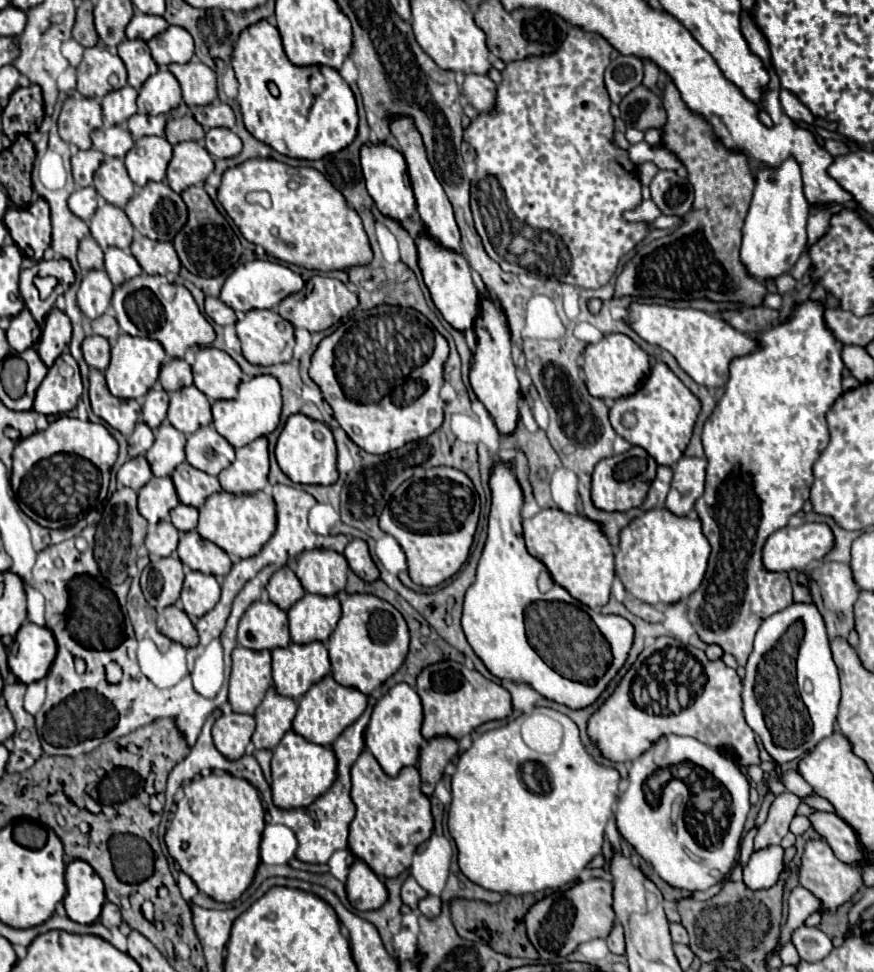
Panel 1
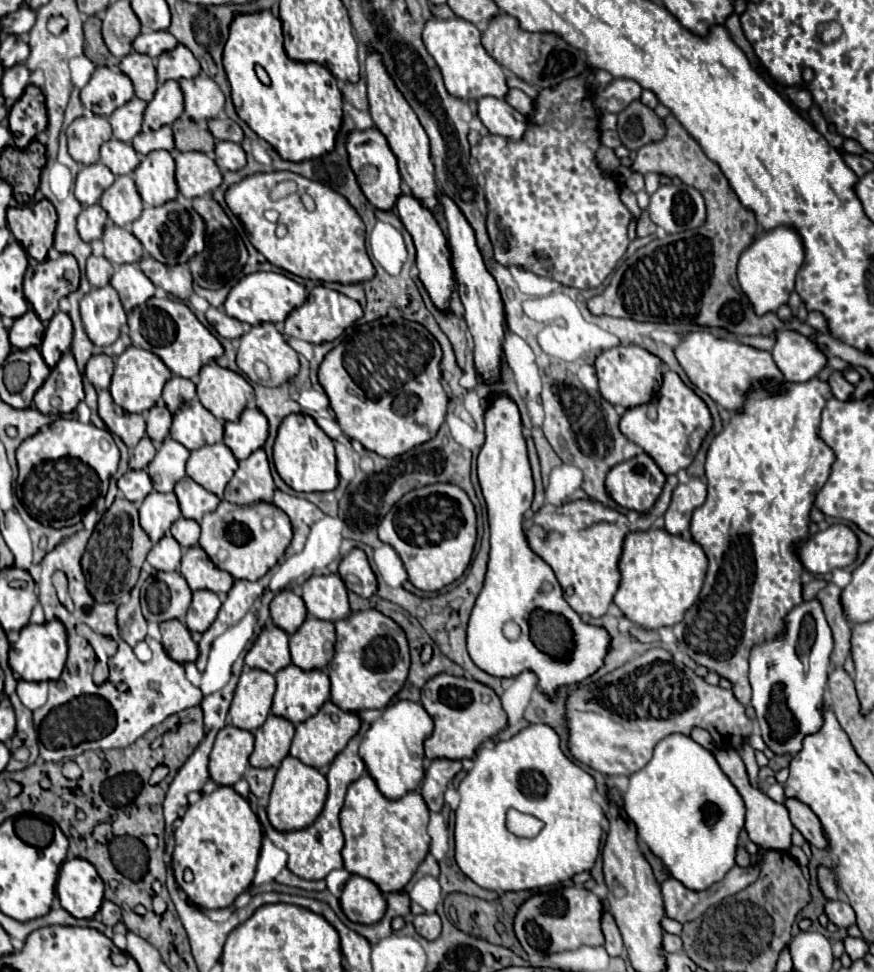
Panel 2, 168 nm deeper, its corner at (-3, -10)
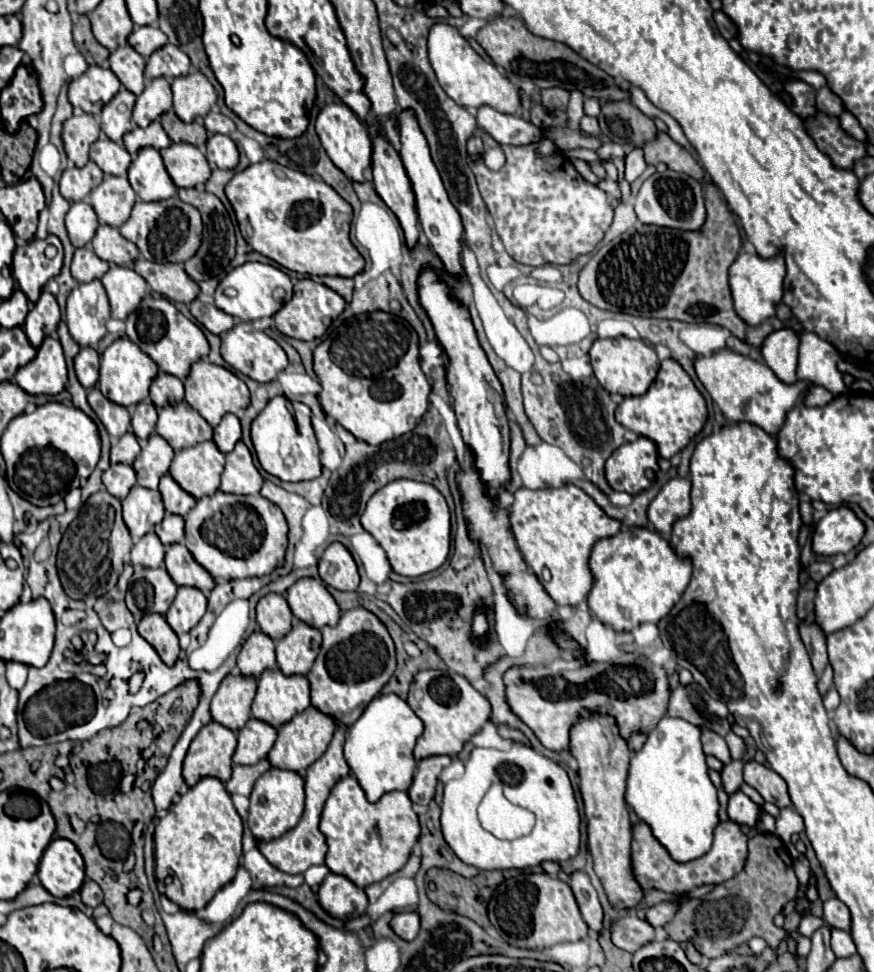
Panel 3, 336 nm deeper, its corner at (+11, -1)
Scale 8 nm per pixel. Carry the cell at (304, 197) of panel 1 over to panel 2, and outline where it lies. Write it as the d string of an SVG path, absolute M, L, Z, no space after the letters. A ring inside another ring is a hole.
M292 172L252 174L228 188L226 204L244 222L252 246L262 252L270 264L294 276L320 282L360 284L374 278L376 270L364 246L364 222L350 202L328 186ZM282 184L292 184L292 188L282 194L278 190ZM302 194L312 196L316 202L314 212L304 208ZM279 227L286 228L286 236L278 236Z

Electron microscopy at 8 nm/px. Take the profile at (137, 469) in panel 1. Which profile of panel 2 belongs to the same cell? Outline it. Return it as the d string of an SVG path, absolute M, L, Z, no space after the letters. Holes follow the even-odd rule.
M128 470L118 480L120 492L134 504L142 504L142 500L152 492L152 482L146 470Z

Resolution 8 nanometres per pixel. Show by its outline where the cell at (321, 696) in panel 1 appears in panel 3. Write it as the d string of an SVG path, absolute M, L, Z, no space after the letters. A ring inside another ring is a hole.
M308 707L306 711L298 713L294 719L290 719L288 723L284 723L278 729L278 739L268 753L268 761L270 761L270 765L280 767L280 769L302 771L308 765L312 765L318 757L322 757L334 731L336 731L336 721L330 715L318 711L316 707Z

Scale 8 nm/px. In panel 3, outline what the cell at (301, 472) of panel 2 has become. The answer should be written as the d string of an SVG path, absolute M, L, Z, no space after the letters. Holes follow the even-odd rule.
M274 397L252 421L252 443L264 471L282 481L308 481L322 473L320 449L310 425L310 409L286 397Z

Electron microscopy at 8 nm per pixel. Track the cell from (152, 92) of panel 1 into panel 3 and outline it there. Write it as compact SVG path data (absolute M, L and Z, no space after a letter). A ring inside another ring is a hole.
M156 77L146 83L146 89L138 95L132 119L136 125L146 127L150 121L160 119L172 107L172 89L166 77Z

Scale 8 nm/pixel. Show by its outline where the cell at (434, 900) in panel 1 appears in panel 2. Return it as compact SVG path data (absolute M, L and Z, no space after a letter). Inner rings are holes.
M420 914L420 916L414 916L414 928L422 938L436 940L440 936L442 922L438 914Z

